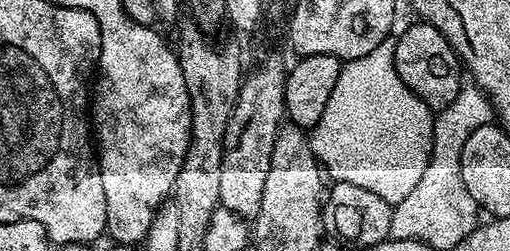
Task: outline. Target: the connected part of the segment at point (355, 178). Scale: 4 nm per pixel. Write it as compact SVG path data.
M389 39L378 43L378 47L374 47L374 51L370 51L370 55L362 55L353 61L343 62L338 75L338 83L334 83L334 91L330 94L330 103L326 103L326 111L322 111L322 119L318 119L315 129L310 133L312 150L316 152L316 160L320 162L323 172L327 176L328 173L332 176L333 182L341 181L342 183L354 183L354 187L366 187L366 191L374 191L374 195L386 199L386 203L393 207L402 203L402 199L406 199L406 195L410 195L410 191L414 191L418 179L422 179L422 171L426 171L428 155L432 152L432 123L434 120L433 110L429 109L426 103L422 103L422 99L418 99L418 95L414 95L410 91L410 87L406 87L406 83L402 83L394 63L395 50L395 40Z

